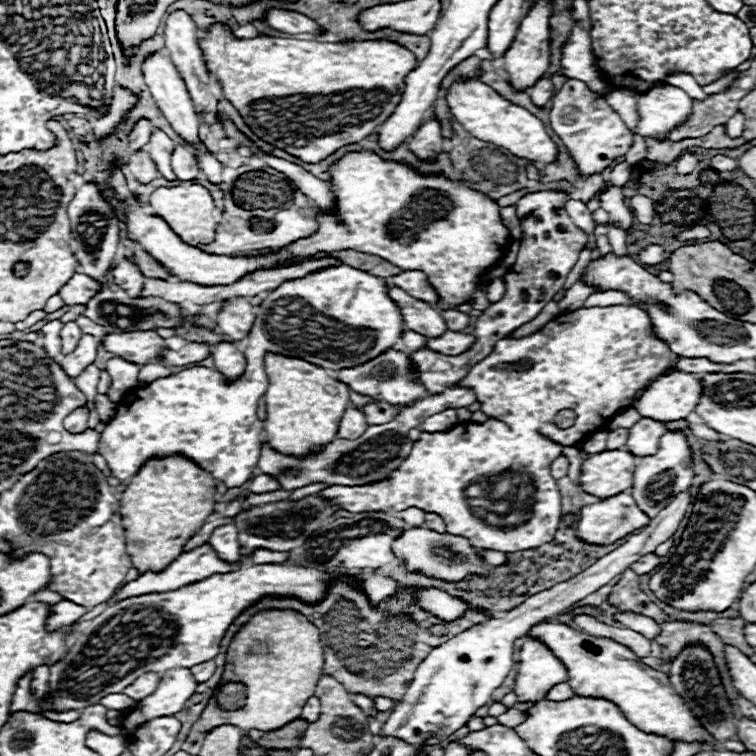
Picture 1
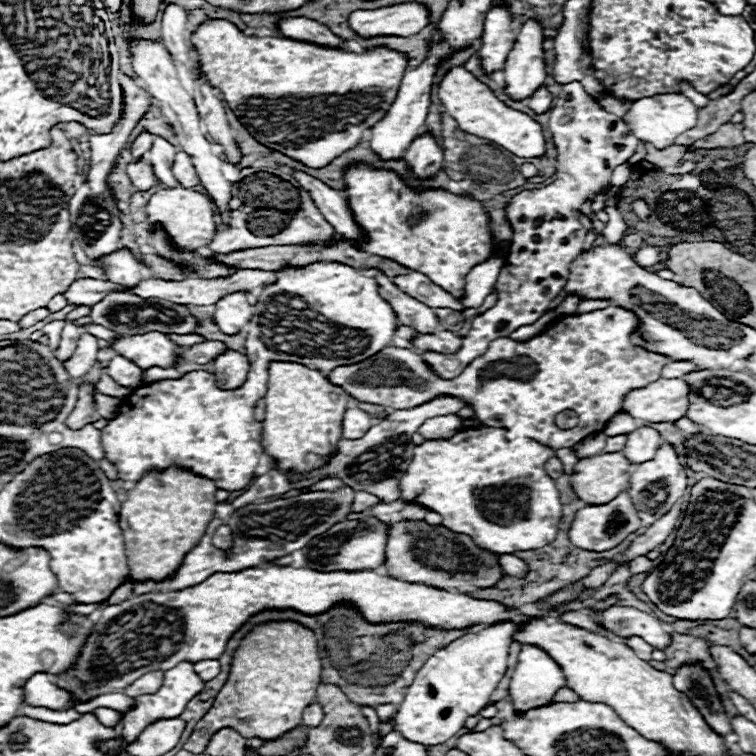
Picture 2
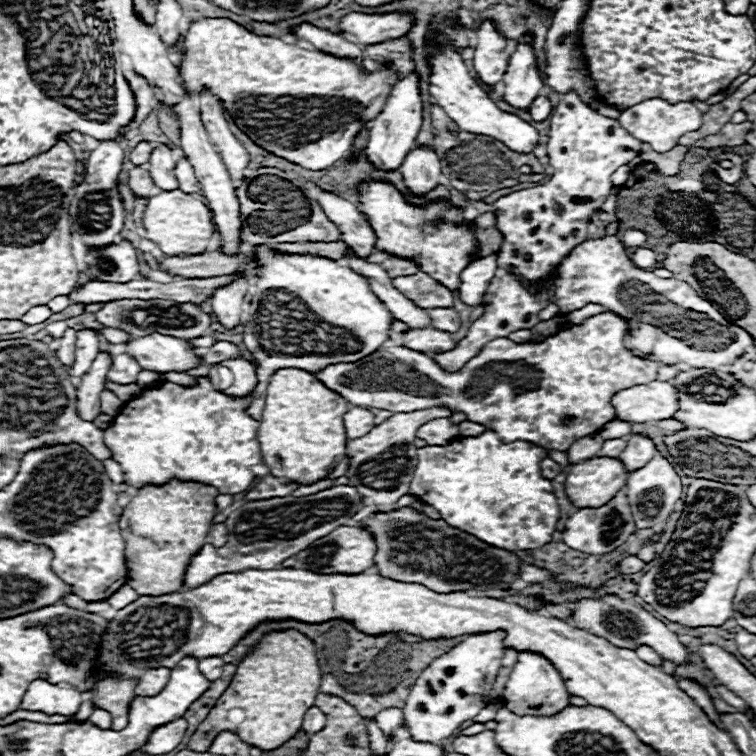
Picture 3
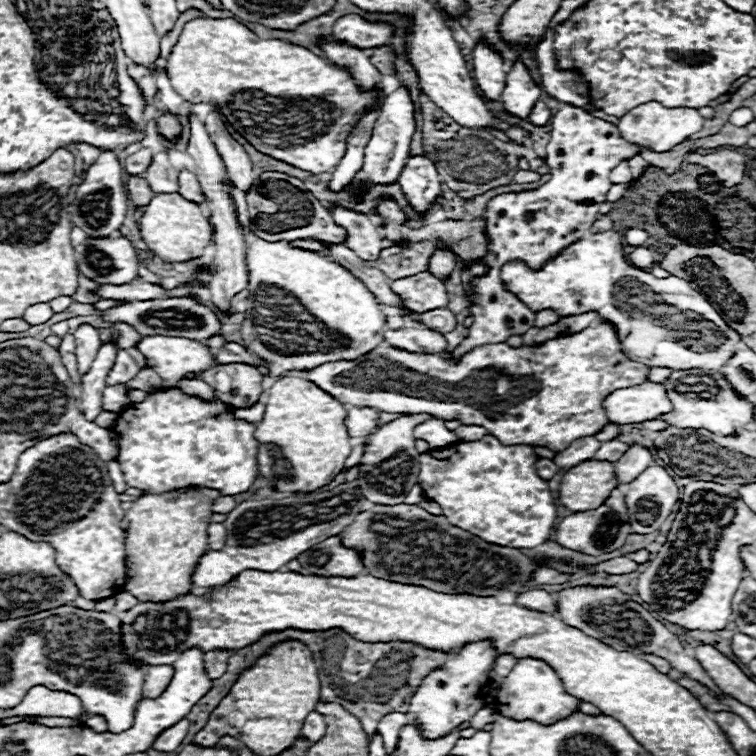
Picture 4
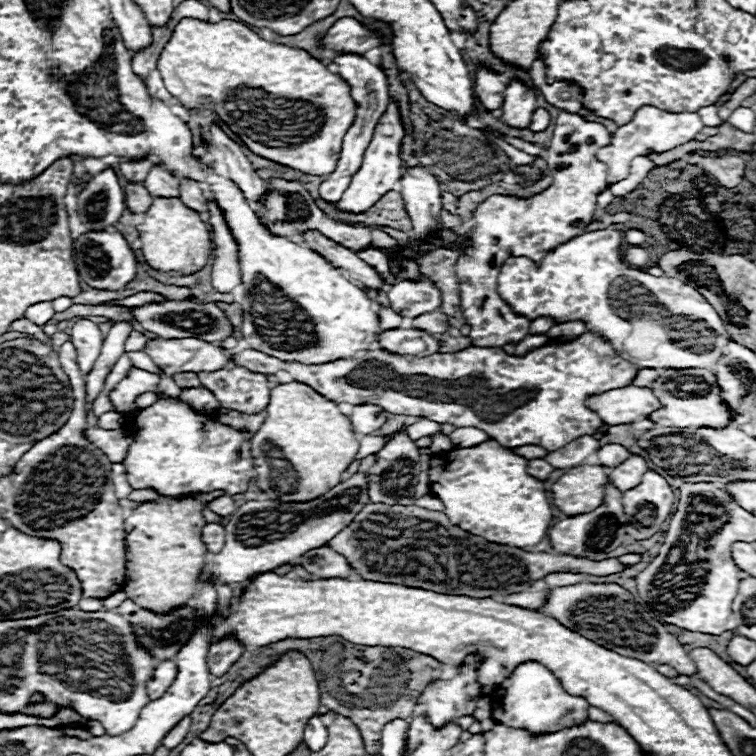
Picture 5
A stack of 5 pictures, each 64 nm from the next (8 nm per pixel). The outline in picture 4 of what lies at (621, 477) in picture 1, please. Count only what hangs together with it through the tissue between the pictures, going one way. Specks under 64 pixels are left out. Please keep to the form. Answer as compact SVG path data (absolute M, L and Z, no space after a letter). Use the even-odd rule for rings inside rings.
M586 460L566 470L558 488L558 500L572 512L586 512L602 506L616 486L614 466L610 462Z

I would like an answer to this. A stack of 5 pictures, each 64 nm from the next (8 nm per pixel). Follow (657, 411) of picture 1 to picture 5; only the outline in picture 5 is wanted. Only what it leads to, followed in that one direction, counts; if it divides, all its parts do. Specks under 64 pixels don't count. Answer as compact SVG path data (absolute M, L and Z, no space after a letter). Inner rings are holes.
M624 386L586 398L586 406L598 412L606 426L616 426L630 424L642 416L648 416L660 408L660 402L650 392L650 388Z

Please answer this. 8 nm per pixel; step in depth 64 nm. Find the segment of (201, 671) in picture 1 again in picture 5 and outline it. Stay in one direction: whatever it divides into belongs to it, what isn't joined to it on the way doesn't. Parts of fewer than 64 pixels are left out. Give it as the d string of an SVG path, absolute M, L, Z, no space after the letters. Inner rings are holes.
M228 636L216 644L210 646L208 650L208 668L212 676L222 676L230 670L230 666L242 656L246 646L242 646L234 636Z

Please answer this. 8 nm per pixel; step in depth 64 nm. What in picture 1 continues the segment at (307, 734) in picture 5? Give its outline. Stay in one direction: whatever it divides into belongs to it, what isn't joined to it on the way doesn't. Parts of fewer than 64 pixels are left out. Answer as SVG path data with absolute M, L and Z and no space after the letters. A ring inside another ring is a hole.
M312 696L312 698L306 702L306 706L302 708L302 718L304 718L306 722L314 722L318 716L320 716L320 702L318 702L316 696Z

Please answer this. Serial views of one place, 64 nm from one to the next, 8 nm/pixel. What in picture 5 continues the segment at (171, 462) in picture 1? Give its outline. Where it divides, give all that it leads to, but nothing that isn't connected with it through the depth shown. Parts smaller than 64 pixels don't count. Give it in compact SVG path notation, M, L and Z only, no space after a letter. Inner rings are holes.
M210 492L198 496L176 496L164 498L160 504L140 504L126 520L126 584L124 592L138 608L150 608L152 612L170 614L188 604L200 586L200 576L206 566L208 552L200 540L206 520L202 518L202 504L224 492Z

